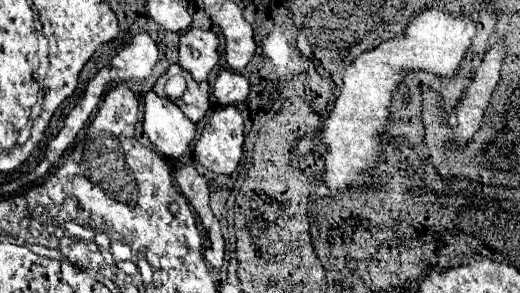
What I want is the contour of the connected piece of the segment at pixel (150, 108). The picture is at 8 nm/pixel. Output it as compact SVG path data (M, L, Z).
M151 90L145 94L143 132L159 152L179 158L195 138L195 124L169 98L161 98Z

